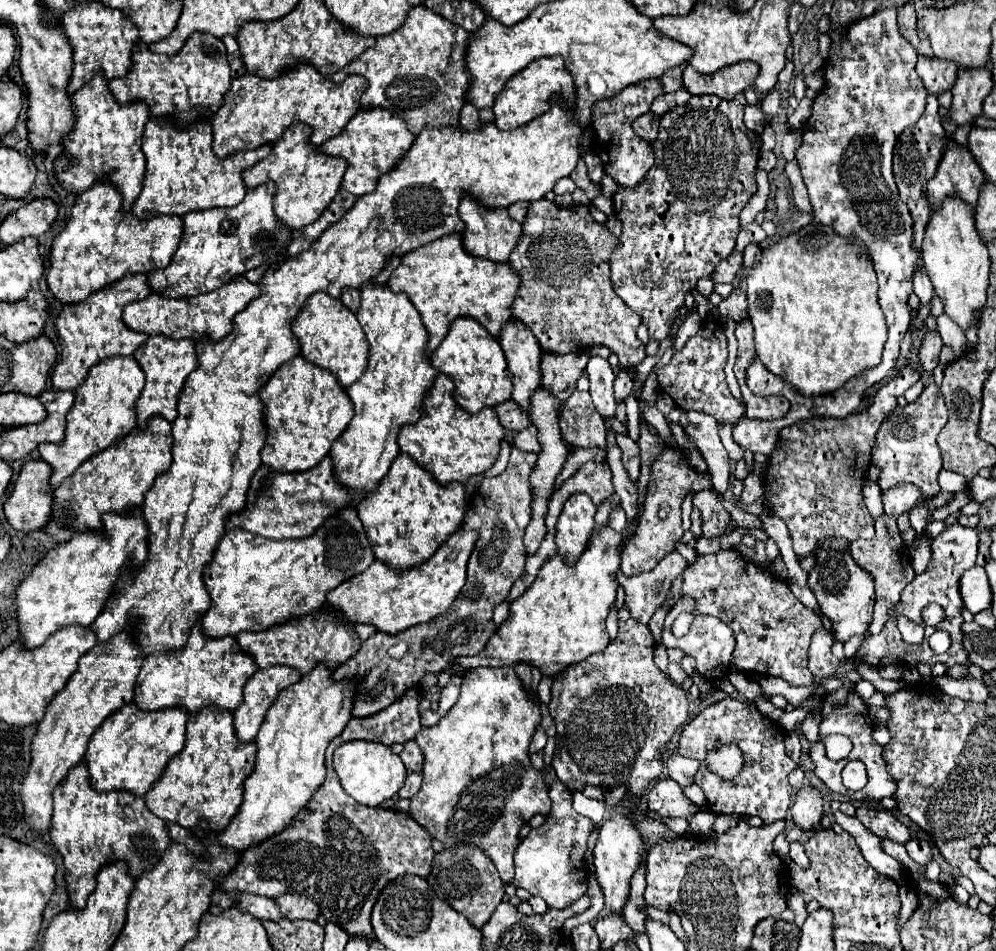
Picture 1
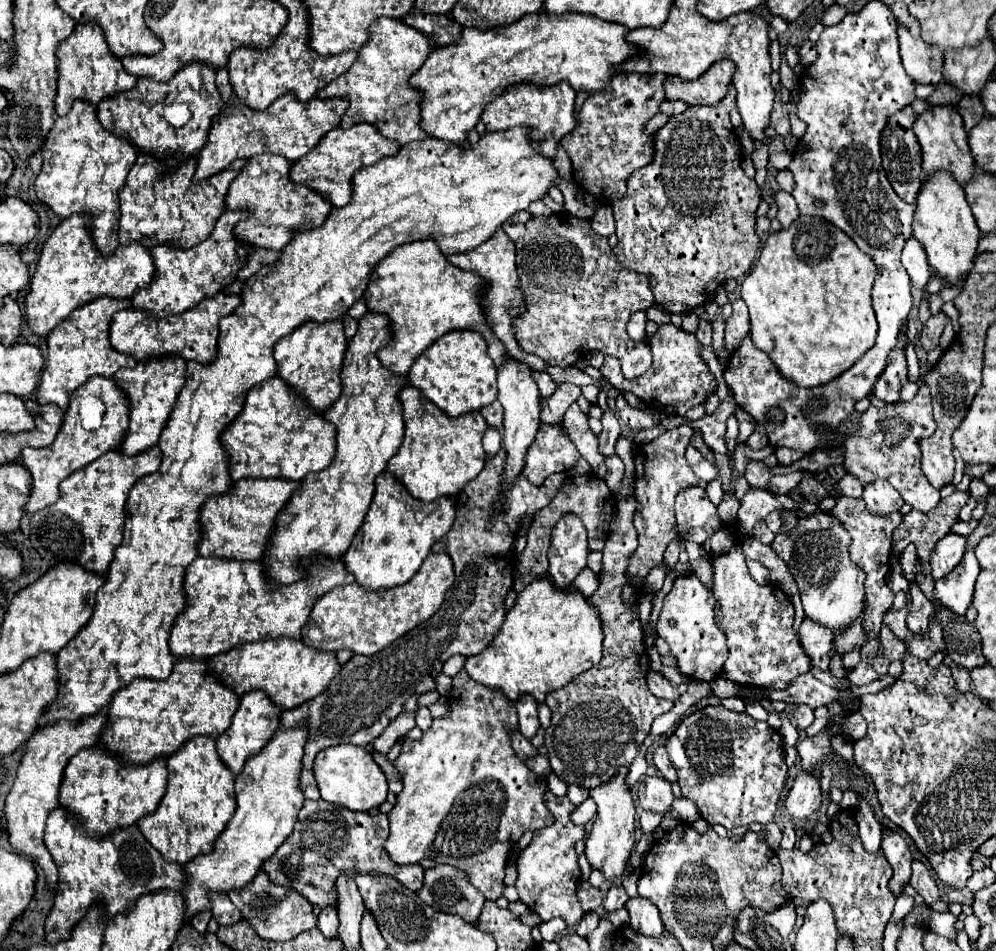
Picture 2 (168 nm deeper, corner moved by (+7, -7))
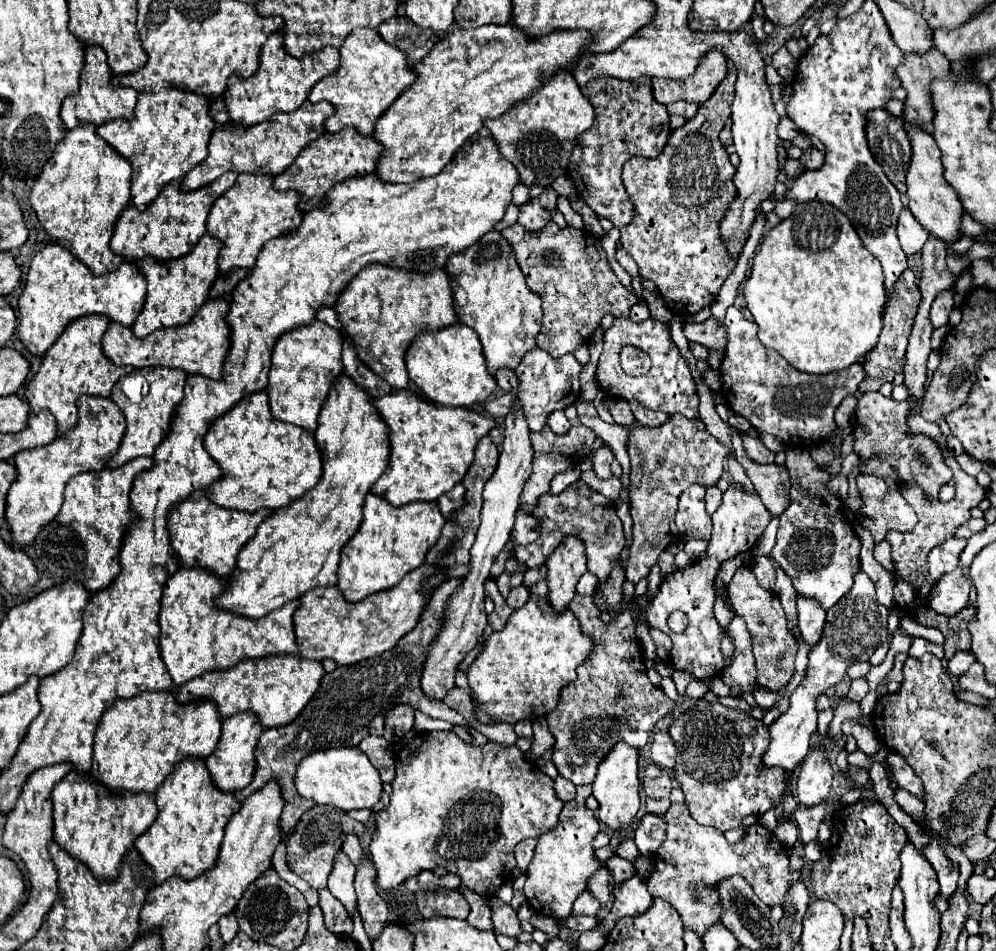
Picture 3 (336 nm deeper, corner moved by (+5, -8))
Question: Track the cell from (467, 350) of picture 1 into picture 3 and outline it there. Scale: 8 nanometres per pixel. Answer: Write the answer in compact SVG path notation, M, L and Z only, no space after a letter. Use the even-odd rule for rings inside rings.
M453 324L439 332L419 334L405 356L409 378L431 400L447 408L473 406L485 402L497 392L497 382L487 370L477 332L465 324Z

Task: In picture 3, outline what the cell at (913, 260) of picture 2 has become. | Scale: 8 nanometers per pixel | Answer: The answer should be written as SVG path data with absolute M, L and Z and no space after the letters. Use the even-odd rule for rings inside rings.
M903 210L903 214L899 216L897 236L899 236L901 248L907 254L907 258L919 254L923 250L923 244L929 238L929 234L919 226L919 222L913 218L913 214L909 210Z

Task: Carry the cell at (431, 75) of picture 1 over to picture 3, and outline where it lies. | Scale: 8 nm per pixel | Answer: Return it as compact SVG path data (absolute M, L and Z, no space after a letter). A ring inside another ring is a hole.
M357 28L345 44L339 48L341 52L341 68L337 74L331 74L319 80L311 92L309 102L327 100L335 106L335 114L325 122L327 132L343 130L345 126L355 126L359 134L373 136L377 118L395 102L395 98L415 82L415 70L409 66L407 54L397 50L393 44L385 42L381 34L373 28Z

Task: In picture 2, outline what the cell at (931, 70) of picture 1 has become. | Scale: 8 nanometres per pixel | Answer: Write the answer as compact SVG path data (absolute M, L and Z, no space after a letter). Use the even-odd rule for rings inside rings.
M899 25L899 53L905 71L913 81L923 85L935 85L943 79L943 51L937 45L929 45L923 39L913 37L905 27Z

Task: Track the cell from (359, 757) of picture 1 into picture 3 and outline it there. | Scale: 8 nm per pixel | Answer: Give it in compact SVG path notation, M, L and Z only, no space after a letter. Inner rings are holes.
M333 748L309 754L297 766L295 786L303 798L311 798L317 804L331 804L341 810L373 808L383 794L383 782L377 768L357 748Z

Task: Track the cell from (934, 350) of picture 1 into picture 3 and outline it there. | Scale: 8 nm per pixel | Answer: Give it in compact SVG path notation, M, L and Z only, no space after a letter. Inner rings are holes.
M945 290L935 298L935 302L931 306L931 324L933 324L933 328L941 328L943 324L949 324L951 310L953 310L953 292Z

